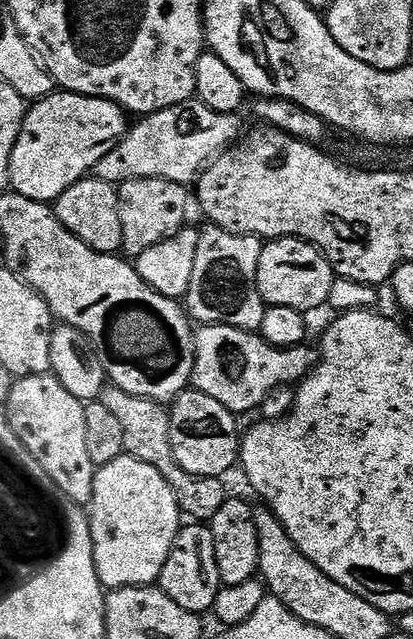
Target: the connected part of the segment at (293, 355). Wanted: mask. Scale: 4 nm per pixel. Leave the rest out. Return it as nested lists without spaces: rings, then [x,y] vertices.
[[[201,325],[196,330],[193,338],[193,380],[192,388],[197,389],[203,395],[211,395],[211,399],[223,403],[234,415],[260,410],[263,399],[272,389],[278,389],[284,385],[296,386],[315,364],[315,353],[309,350],[308,344],[291,345],[287,349],[281,349],[278,345],[267,343],[260,332],[248,333],[235,327],[226,325]]]

